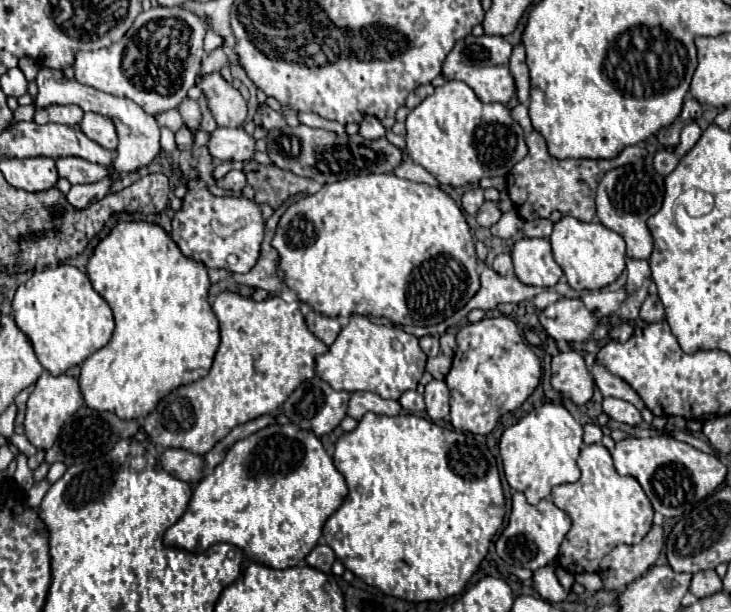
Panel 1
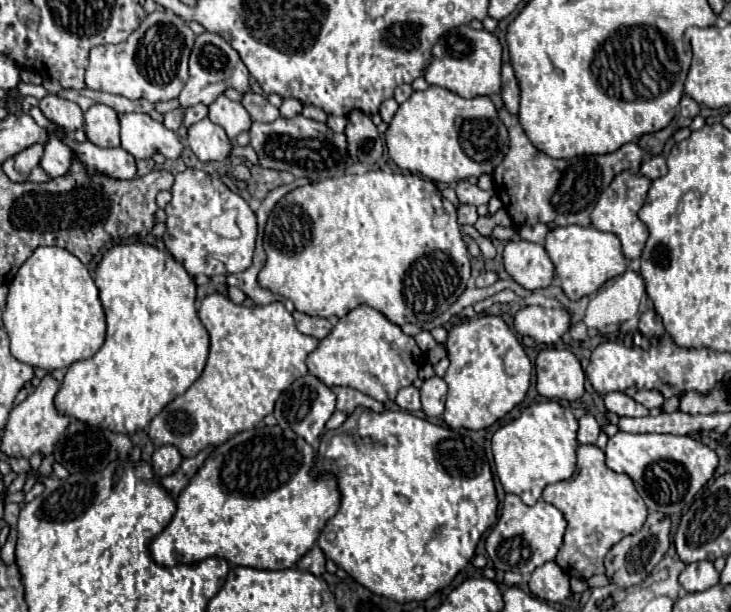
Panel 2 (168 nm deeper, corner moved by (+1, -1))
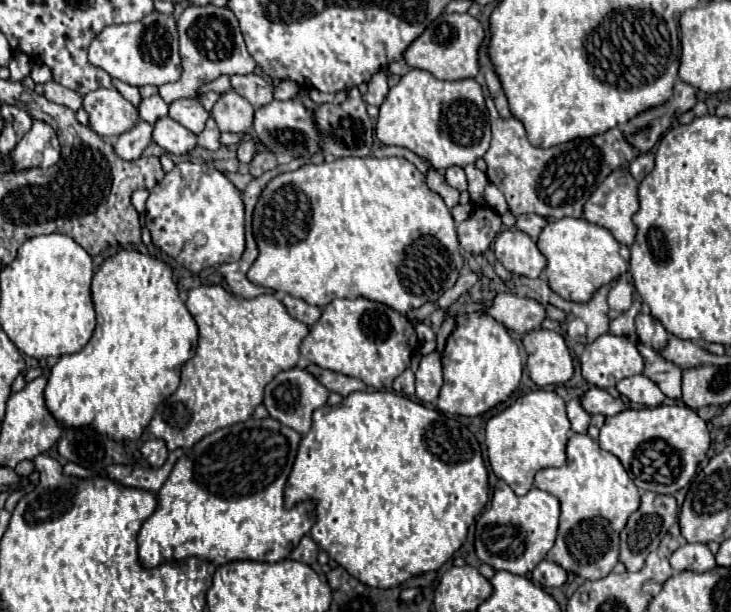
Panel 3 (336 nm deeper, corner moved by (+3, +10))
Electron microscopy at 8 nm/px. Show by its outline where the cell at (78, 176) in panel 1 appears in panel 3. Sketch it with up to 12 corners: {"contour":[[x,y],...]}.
{"contour":[[35,120],[7,158],[15,170],[55,166],[55,130]]}

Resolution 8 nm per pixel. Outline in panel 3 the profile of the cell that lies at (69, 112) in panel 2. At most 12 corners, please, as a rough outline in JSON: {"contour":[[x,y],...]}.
{"contour":[[53,82],[37,84],[34,90],[55,104],[77,112],[83,98]]}

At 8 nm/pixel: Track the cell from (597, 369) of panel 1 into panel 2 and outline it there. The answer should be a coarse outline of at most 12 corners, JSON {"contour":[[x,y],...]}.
{"contour":[[627,391],[633,399],[645,407],[661,407],[665,403],[663,393],[659,391]]}

